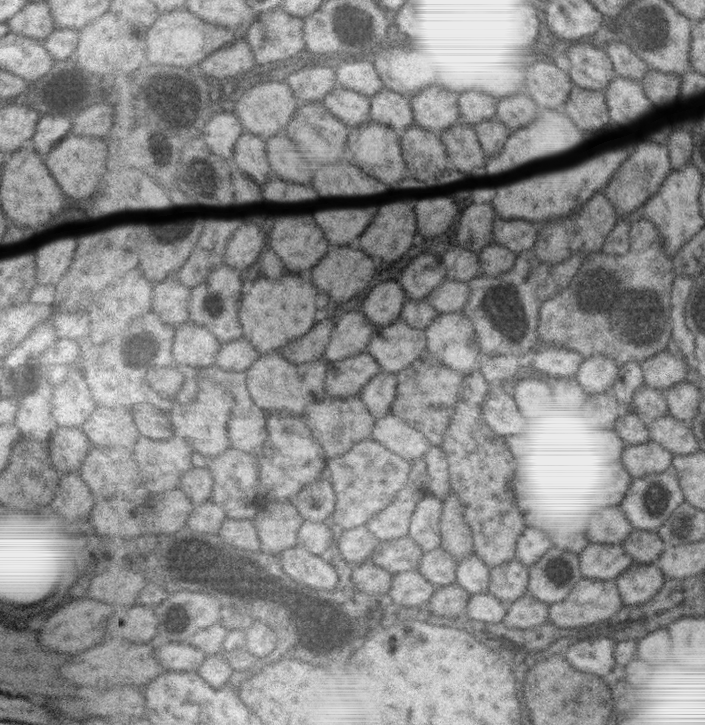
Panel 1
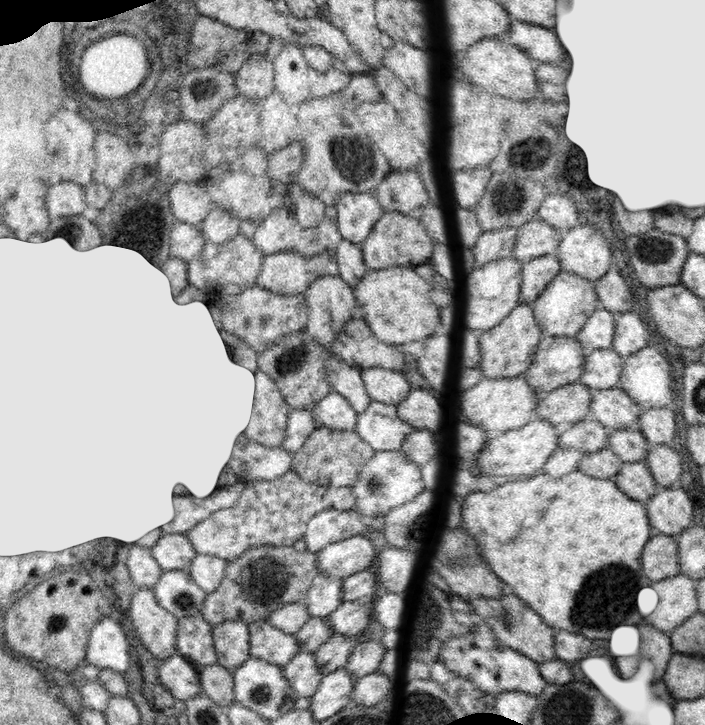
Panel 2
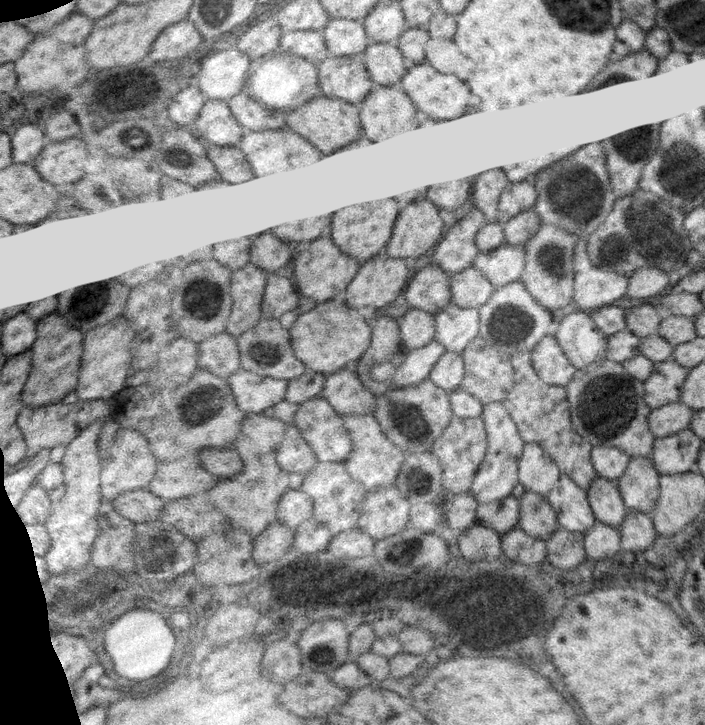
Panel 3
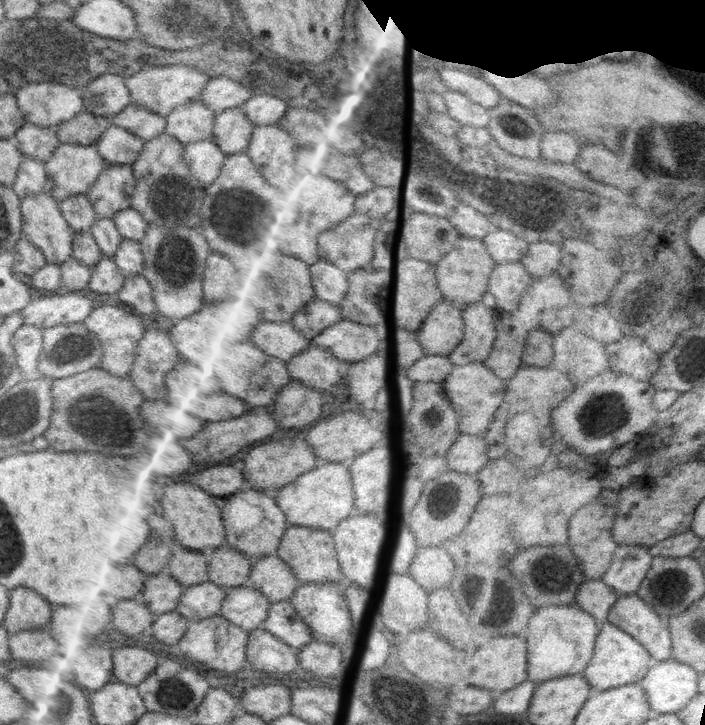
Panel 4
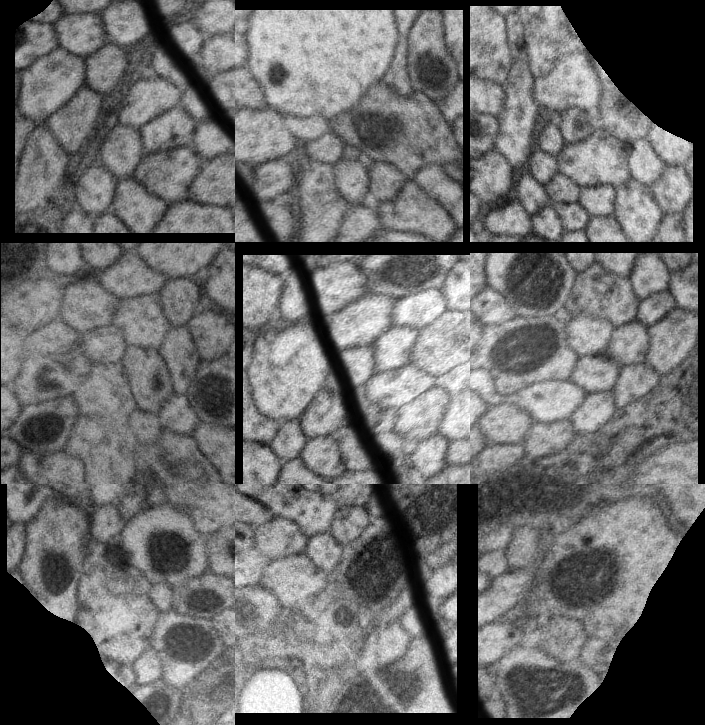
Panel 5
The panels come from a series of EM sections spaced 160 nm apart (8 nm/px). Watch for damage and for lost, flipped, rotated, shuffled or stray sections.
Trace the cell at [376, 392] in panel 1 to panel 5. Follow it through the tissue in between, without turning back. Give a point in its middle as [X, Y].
[400, 339]

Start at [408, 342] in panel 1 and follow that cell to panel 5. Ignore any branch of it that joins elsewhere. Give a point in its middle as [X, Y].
[425, 306]

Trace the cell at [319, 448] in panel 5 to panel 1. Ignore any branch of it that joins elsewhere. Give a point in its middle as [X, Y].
[249, 430]

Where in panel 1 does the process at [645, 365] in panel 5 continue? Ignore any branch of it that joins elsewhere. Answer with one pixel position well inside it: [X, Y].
[529, 613]

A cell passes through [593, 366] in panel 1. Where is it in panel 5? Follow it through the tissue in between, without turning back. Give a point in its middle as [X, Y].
[517, 119]

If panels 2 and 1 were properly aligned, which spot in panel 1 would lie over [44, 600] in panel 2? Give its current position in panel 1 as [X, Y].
[557, 708]

